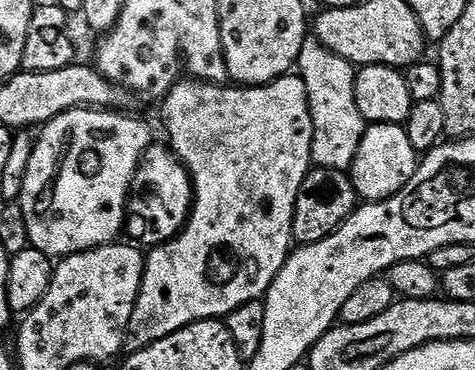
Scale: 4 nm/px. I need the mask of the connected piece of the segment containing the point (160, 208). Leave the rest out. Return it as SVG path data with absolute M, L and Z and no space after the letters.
M152 143L143 154L139 162L139 170L135 173L135 185L137 186L137 197L139 193L139 213L143 217L132 216L125 226L125 233L132 242L143 247L154 247L164 245L172 241L178 233L183 230L191 214L191 204L195 202L195 188L191 186L191 177L185 166L181 164L178 157L171 152L166 144Z

